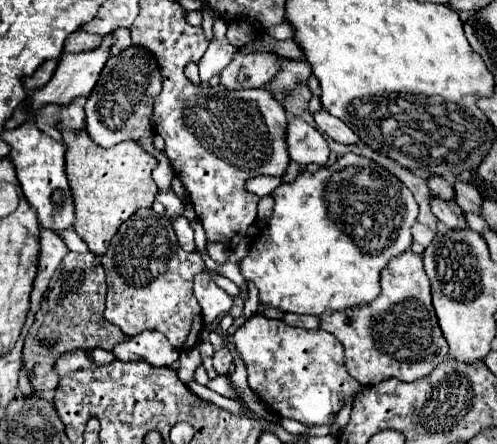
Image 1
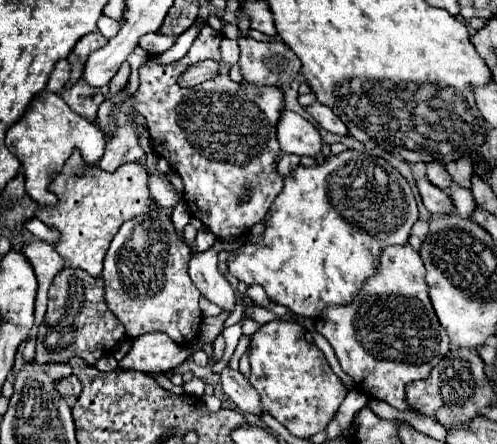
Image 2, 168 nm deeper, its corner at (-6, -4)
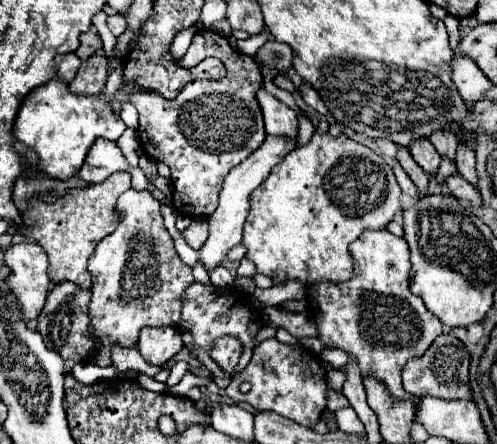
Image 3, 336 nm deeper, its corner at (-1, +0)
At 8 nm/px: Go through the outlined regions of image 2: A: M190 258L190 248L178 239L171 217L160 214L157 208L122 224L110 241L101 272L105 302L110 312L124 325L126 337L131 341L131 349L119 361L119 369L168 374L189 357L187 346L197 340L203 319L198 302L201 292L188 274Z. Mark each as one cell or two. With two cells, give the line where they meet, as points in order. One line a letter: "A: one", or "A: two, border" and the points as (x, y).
A: two, border (130, 340), (143, 333), (161, 331), (175, 341), (179, 343), (184, 342), (187, 345)

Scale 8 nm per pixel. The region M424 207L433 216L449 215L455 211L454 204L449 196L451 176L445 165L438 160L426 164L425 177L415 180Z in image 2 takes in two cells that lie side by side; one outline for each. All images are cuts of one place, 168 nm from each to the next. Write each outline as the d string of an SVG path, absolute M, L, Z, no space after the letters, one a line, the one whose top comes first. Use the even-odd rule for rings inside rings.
M432 160L432 162L427 162L425 177L428 177L430 183L449 193L450 184L453 181L449 172L446 171L445 165L441 164L440 161Z
M421 177L415 180L424 207L433 216L449 215L455 211L454 204L445 190L442 190L429 182L428 177Z

